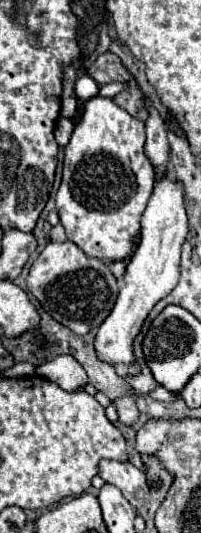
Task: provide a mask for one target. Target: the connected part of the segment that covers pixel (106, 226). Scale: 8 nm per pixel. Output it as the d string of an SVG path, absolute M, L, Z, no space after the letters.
M93 97L85 103L83 115L65 145L63 177L55 195L57 213L65 227L67 239L81 247L91 257L109 257L109 261L127 259L133 251L133 235L139 233L139 221L153 193L153 167L143 151L145 123L131 117L125 109L117 107L113 99Z

